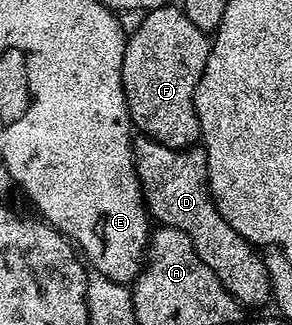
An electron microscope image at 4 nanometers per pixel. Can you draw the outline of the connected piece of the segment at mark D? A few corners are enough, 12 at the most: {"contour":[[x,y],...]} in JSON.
{"contour":[[131,141],[152,221],[181,230],[244,309],[263,256],[217,210],[207,151]]}

